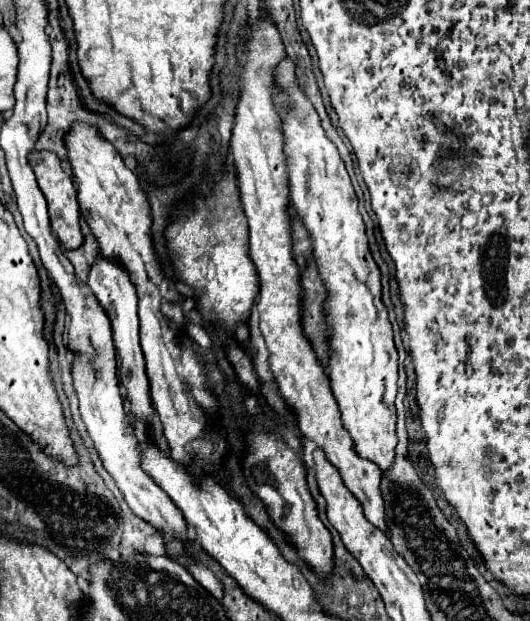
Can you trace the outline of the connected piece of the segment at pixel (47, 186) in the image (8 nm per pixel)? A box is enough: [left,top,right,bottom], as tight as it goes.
[29,151,83,249]

